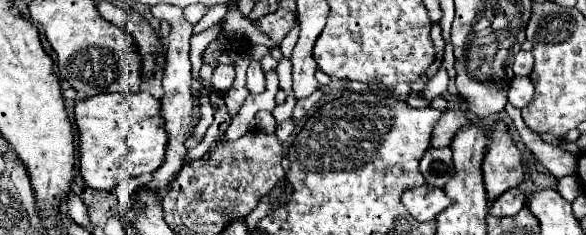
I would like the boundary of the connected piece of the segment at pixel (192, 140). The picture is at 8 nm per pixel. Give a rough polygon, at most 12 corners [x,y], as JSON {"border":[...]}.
{"border":[[209,90],[199,92],[201,121],[187,139],[189,149],[201,143],[205,129],[213,121],[215,109]]}

